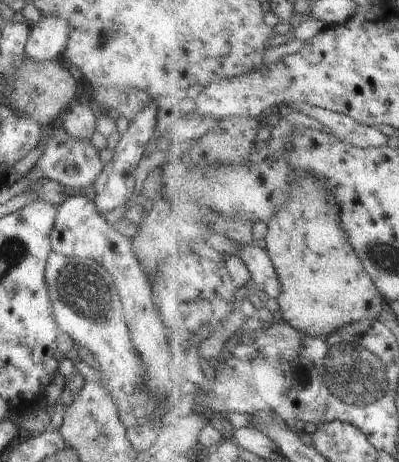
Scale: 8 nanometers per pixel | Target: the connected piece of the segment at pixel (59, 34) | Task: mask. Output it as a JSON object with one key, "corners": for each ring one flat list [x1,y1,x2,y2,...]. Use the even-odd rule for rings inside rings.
{"corners":[[40,16,29,28,24,55,37,61,60,61,70,30,66,19]]}

